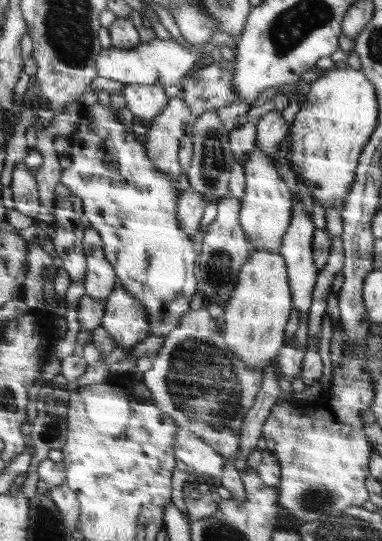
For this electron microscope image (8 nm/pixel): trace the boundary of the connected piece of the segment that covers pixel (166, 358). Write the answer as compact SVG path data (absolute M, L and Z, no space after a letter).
M206 309L191 310L178 330L161 343L153 368L140 377L154 393L162 411L174 417L181 428L190 430L213 451L226 457L226 465L222 467L217 483L229 490L231 498L242 505L246 501L245 484L234 467L234 458L241 451L241 431L246 413L252 409L258 389L263 385L262 371L247 367L224 339L222 329Z

